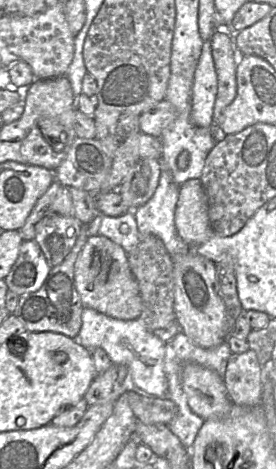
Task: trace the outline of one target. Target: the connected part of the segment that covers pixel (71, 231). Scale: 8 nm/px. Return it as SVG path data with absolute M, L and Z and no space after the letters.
M55 213L45 216L35 226L34 240L40 247L50 268L62 263L71 251L82 224L73 216L61 216Z

